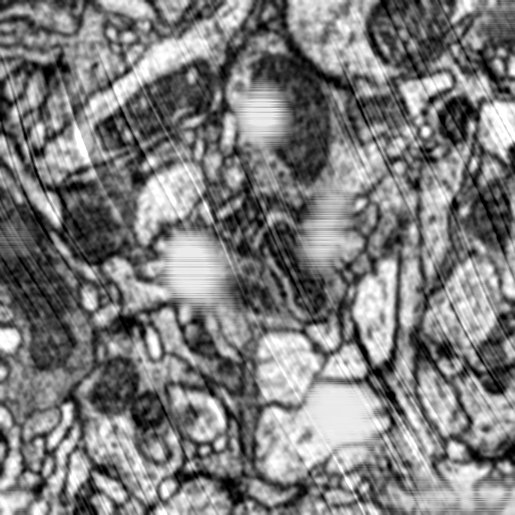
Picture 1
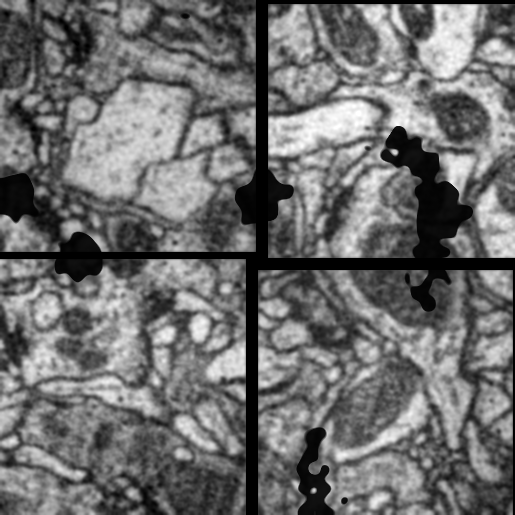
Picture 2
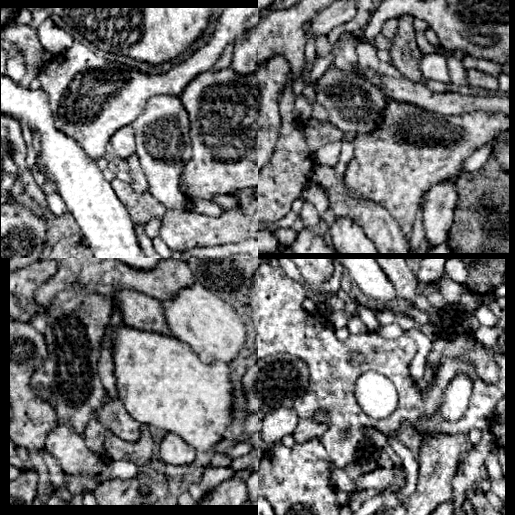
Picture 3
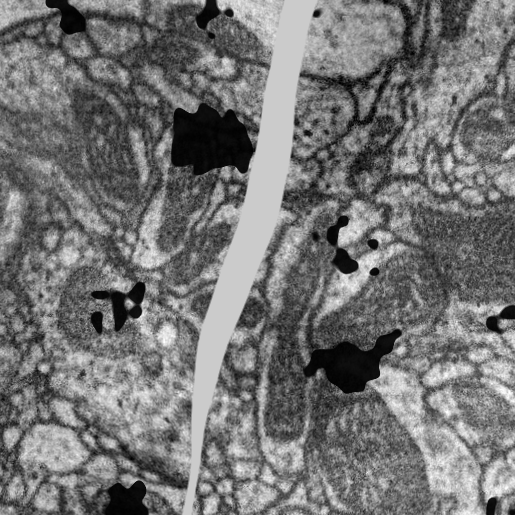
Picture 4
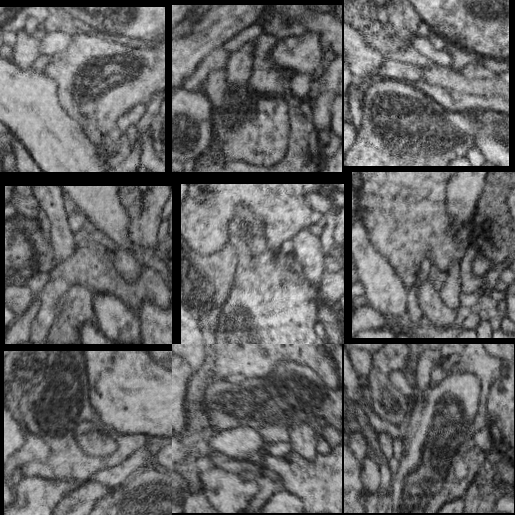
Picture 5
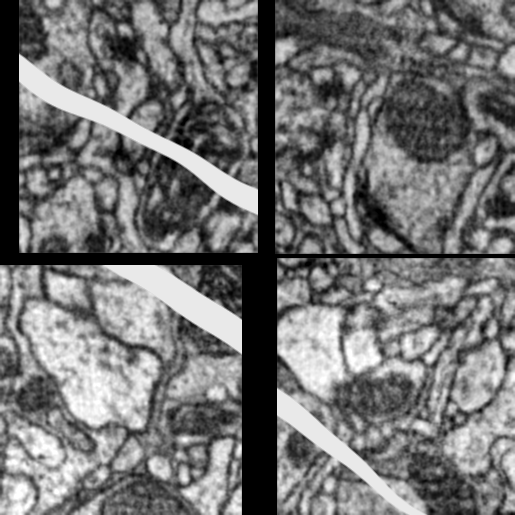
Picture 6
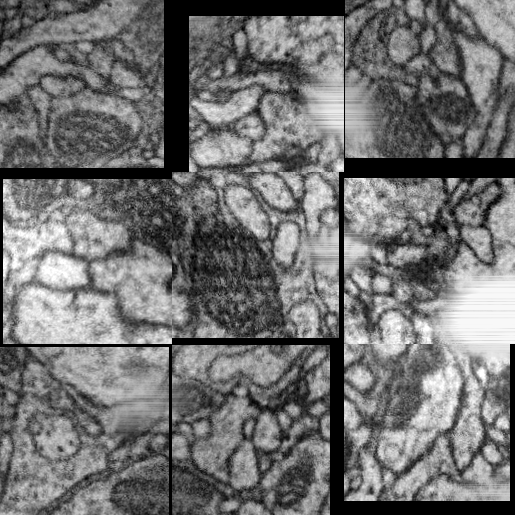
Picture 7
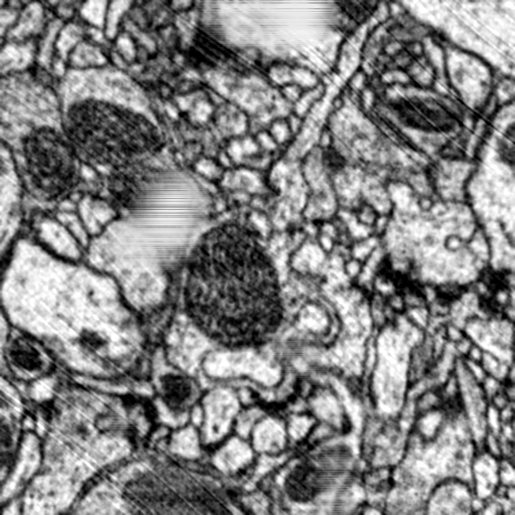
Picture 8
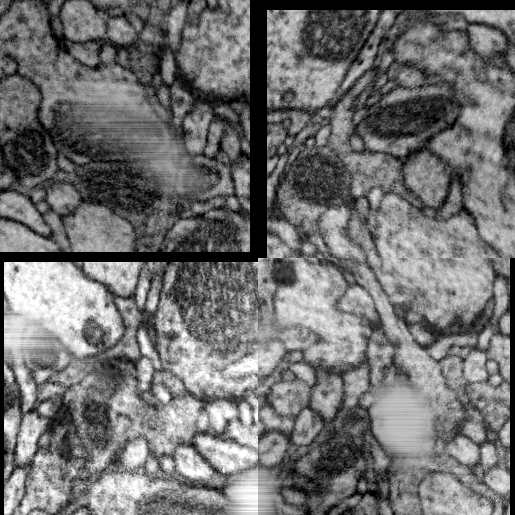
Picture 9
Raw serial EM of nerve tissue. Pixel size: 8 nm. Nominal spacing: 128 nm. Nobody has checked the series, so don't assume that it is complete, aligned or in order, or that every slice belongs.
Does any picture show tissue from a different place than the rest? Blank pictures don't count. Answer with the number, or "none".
4

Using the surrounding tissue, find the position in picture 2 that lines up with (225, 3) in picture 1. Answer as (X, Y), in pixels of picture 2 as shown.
(490, 366)

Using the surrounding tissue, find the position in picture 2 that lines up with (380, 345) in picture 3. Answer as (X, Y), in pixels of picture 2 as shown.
(127, 365)

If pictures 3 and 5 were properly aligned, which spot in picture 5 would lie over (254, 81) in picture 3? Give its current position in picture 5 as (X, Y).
(256, 72)

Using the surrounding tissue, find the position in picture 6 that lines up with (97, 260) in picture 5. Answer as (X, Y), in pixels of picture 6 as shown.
(356, 506)

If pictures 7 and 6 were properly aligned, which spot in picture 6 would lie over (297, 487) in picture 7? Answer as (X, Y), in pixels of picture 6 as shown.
(65, 235)

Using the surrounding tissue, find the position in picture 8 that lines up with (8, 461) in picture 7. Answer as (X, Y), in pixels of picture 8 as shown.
(25, 463)

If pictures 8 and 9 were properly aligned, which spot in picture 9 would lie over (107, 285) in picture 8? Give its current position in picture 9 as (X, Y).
(109, 286)

